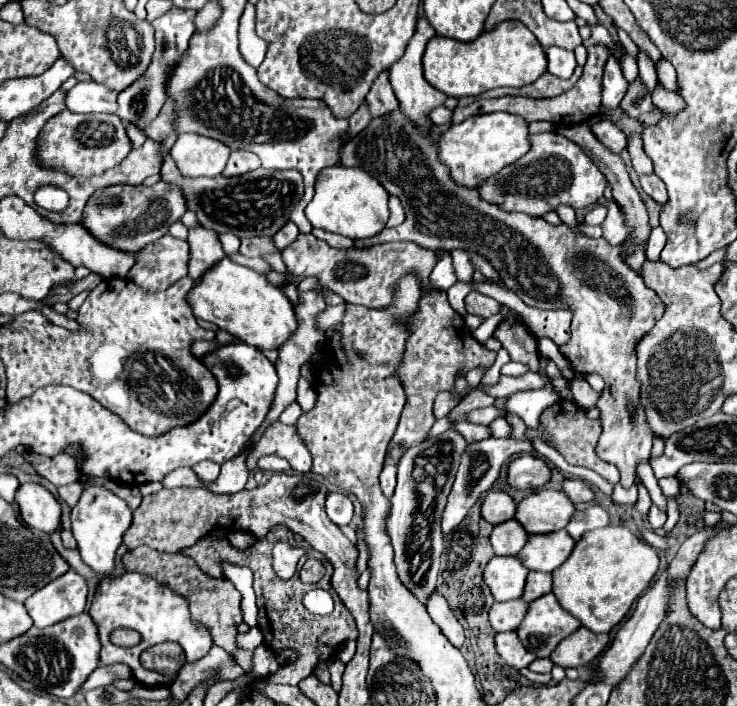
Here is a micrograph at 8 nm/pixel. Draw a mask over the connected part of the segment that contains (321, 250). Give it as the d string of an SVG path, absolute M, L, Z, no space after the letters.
M299 234L293 244L289 244L283 252L283 262L293 276L313 276L319 280L323 290L339 294L349 304L361 304L367 308L383 308L391 300L389 288L397 278L405 274L405 270L417 272L421 280L425 280L425 292L429 286L429 272L435 266L433 250L425 250L421 246L413 246L413 242L385 242L375 244L371 248L347 248L337 250L327 246L327 242L317 240L313 234Z

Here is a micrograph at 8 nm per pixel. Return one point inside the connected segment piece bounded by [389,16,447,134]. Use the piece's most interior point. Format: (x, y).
(417, 99)

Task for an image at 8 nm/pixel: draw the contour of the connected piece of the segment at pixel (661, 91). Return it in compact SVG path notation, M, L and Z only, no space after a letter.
M657 86L655 92L651 94L653 98L653 104L661 110L661 112L677 112L686 107L685 101L680 95L675 92L669 92L665 90L663 86Z

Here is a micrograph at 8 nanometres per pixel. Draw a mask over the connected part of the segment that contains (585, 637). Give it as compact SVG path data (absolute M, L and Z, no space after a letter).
M581 626L555 648L551 660L561 668L585 666L593 662L601 654L601 650L605 650L607 642L607 634L593 634L591 630Z

